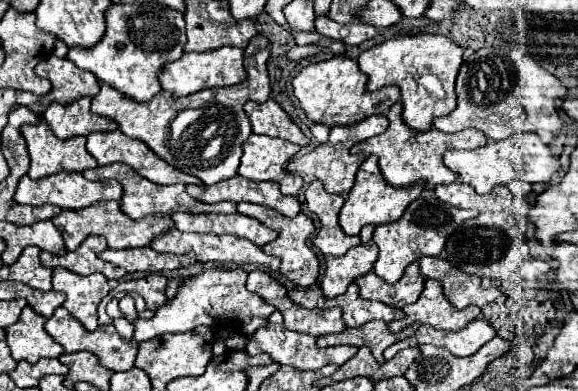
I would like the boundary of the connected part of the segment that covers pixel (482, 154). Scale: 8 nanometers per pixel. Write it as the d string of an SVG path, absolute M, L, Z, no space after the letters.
M517 133L503 141L488 141L485 147L473 151L447 151L445 165L457 173L457 177L475 187L477 193L489 193L495 185L507 185L513 179L525 179L529 183L549 183L559 169L559 161L551 155L549 147L537 133Z

